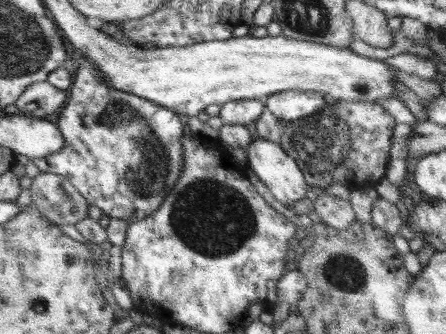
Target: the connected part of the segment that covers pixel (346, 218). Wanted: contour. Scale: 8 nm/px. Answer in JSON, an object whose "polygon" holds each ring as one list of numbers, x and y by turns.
{"polygon":[[319,193,319,197,313,201,314,211,320,217,323,224,338,230,346,230,358,221,350,200,343,200,327,193]]}

